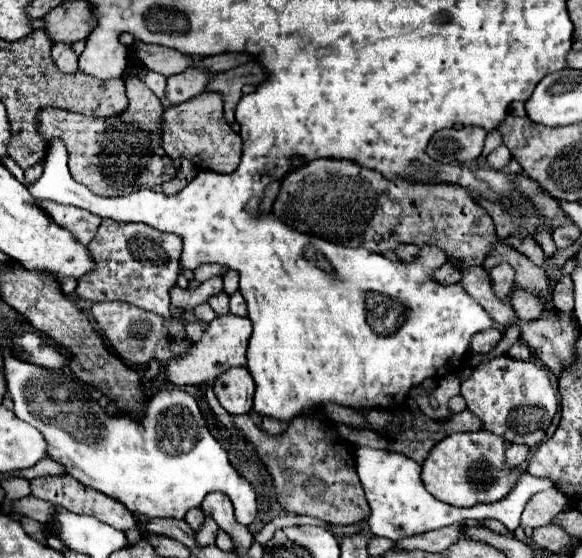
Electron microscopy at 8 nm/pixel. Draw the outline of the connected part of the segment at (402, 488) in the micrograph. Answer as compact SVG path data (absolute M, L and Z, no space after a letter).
M358 447L355 451L355 465L361 484L363 484L363 490L365 490L365 496L371 506L369 528L373 530L375 536L385 536L391 540L403 540L409 536L439 530L439 528L451 526L455 522L463 522L465 518L475 518L475 520L495 518L495 520L503 522L513 532L519 528L519 518L521 518L521 512L523 512L525 504L529 502L529 498L535 492L551 488L549 480L539 480L531 474L523 474L523 478L519 478L517 488L513 488L513 494L509 494L509 498L499 500L499 504L487 504L487 506L479 504L475 508L455 508L455 506L439 502L425 490L425 486L421 482L421 464L407 458L405 454L370 447Z

